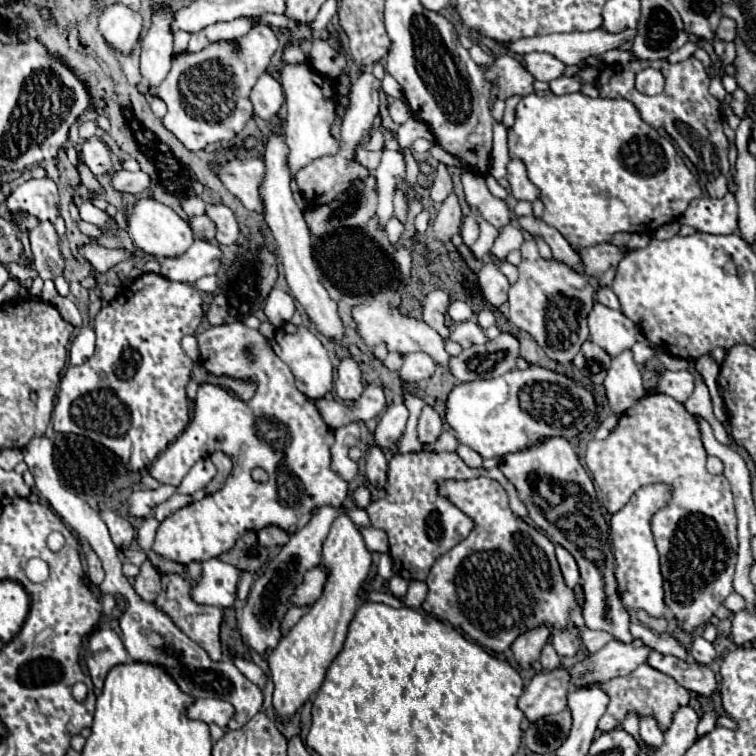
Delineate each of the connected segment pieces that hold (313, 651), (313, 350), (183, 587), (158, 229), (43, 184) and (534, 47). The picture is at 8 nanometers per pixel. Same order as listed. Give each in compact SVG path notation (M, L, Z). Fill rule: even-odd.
M341 515L333 523L323 543L321 565L327 573L321 599L317 599L311 605L311 609L299 619L299 623L279 641L275 651L269 655L269 669L275 683L273 709L279 719L295 715L299 707L311 697L311 693L315 693L321 687L327 667L331 665L333 657L341 651L349 621L357 611L359 591L371 569L371 553L365 547L361 533L357 531L355 523L349 517Z
M285 323L283 327L279 327L275 331L275 337L269 341L269 345L273 347L275 355L289 365L289 369L295 375L297 381L297 389L307 395L309 399L321 399L325 397L331 389L333 389L333 367L329 361L329 355L325 351L325 347L321 345L321 341L317 339L317 335L313 331L309 331L307 327L295 327L293 323Z
M163 575L161 577L163 591L155 599L155 605L159 609L165 609L175 621L175 625L189 637L193 639L199 647L203 647L213 661L221 661L221 643L219 643L219 625L223 619L223 611L219 607L211 605L199 605L189 597L189 581L181 575Z
M143 197L133 205L129 219L127 219L127 233L135 247L157 257L173 257L177 253L183 253L193 243L193 231L189 223L183 221L171 207L151 197Z
M43 177L43 179L29 179L23 185L15 187L3 199L7 215L27 213L37 221L55 221L59 215L59 193L57 185Z
M595 29L589 33L555 33L521 39L505 47L517 55L539 51L557 57L565 65L577 65L591 55L601 55L609 49L617 49L625 41L633 39L633 33L633 29L629 29L629 33L605 33L603 29Z

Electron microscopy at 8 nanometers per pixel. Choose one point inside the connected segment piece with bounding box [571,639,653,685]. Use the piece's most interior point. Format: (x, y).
(617, 658)

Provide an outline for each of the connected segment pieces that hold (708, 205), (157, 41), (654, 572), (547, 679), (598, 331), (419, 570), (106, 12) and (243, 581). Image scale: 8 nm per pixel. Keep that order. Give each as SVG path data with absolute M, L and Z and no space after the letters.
M733 193L721 199L701 197L689 203L689 209L681 215L679 223L691 225L697 231L711 235L733 235L739 233L737 225L737 201Z
M155 9L149 31L141 37L141 75L149 87L161 85L171 69L173 33L169 33L169 9Z
M647 485L641 487L631 501L621 509L621 513L615 513L611 519L611 545L613 545L613 557L615 557L615 579L617 579L617 591L627 611L645 611L647 615L661 619L667 613L665 605L665 593L663 593L663 577L659 569L659 553L653 543L651 535L651 515L665 505L669 499L669 487L667 485Z
M565 667L537 673L525 687L519 699L519 709L531 723L545 715L561 713L563 709L567 709L569 683L571 683L571 673Z
M597 303L589 315L591 341L607 351L609 357L617 357L625 349L631 349L633 343L643 341L641 327L629 321L621 311L613 311Z
M419 451L419 453L407 453L407 455L395 453L391 457L385 497L373 501L367 507L367 515L373 527L383 529L389 535L389 555L395 563L397 575L401 575L407 581L411 579L425 581L433 563L471 533L475 521L467 517L459 507L455 507L447 497L443 497L439 493L439 485L441 481L467 481L475 477L489 477L501 483L501 487L509 495L509 507L515 513L515 517L519 519L527 517L527 509L525 505L521 505L517 491L513 489L513 485L509 485L509 481L505 481L505 475L497 467L471 469L461 461L457 453Z
M123 3L107 5L99 15L99 33L105 41L123 53L129 53L139 41L143 31L143 19L137 11Z
M243 571L237 586L237 598L246 600L254 582L255 576L249 572Z

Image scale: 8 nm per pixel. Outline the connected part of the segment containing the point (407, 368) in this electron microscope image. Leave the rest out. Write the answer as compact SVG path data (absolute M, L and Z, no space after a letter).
M409 353L403 367L399 369L399 375L403 381L421 381L425 377L431 377L433 371L435 361L427 353Z

